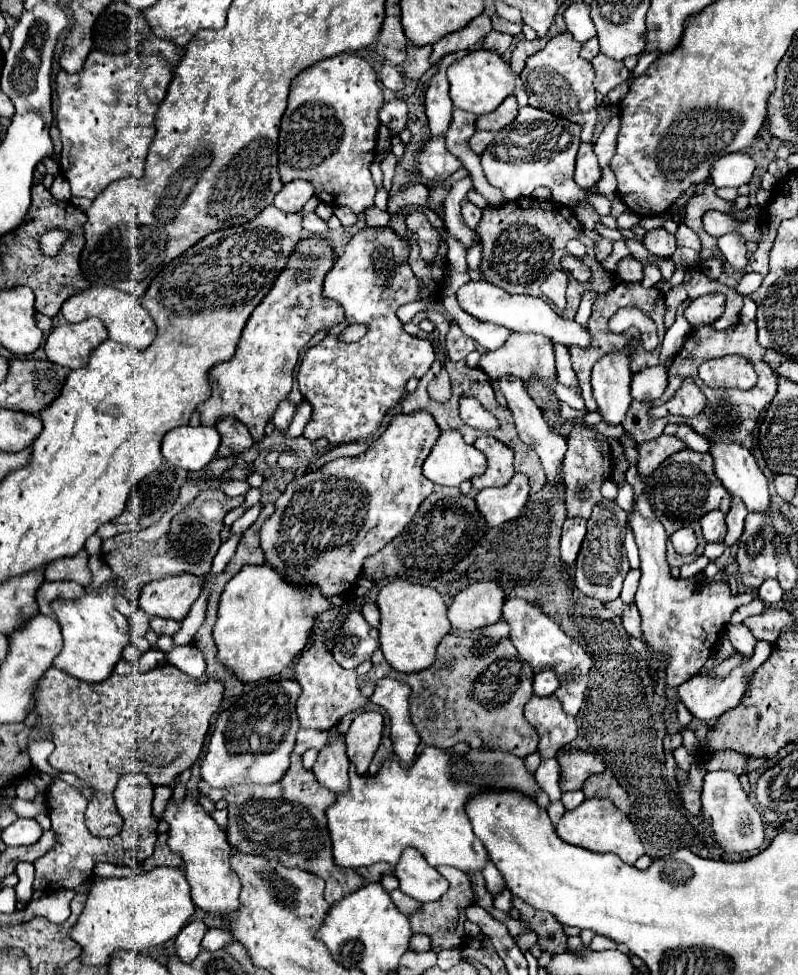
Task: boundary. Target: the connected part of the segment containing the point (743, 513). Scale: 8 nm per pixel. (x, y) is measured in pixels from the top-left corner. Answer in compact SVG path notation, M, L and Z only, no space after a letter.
M731 495L731 509L729 509L729 513L727 513L727 519L725 519L725 523L727 523L727 537L725 537L725 543L731 547L739 537L741 537L741 533L743 533L743 521L745 521L745 517L747 517L747 507L743 507L743 501L741 499L735 499L733 495Z

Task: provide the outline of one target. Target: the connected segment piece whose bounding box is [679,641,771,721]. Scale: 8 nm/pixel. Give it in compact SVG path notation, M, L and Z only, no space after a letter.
M757 641L755 645L755 653L751 659L745 659L741 661L739 655L733 655L731 659L723 661L721 665L713 667L707 675L695 675L691 681L685 681L681 687L679 687L679 695L681 695L681 701L683 705L691 711L691 715L699 721L711 721L711 719L719 719L725 711L733 709L743 693L745 693L745 687L747 687L747 681L751 679L751 675L755 673L755 669L769 657L771 653L771 643L767 641Z

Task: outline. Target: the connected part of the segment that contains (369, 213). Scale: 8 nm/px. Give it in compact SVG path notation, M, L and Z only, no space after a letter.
M369 207L365 211L365 223L367 223L367 227L373 227L373 229L389 227L389 213L383 209L377 209L377 207Z

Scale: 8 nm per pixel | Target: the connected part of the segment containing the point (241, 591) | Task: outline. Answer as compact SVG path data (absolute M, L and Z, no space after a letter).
M269 565L243 567L227 585L219 599L219 615L213 627L213 639L217 645L217 659L239 679L241 683L255 683L259 679L281 673L307 645L313 619L317 613L329 609L331 603L343 603L343 599L323 599L317 589L295 589L287 585Z

